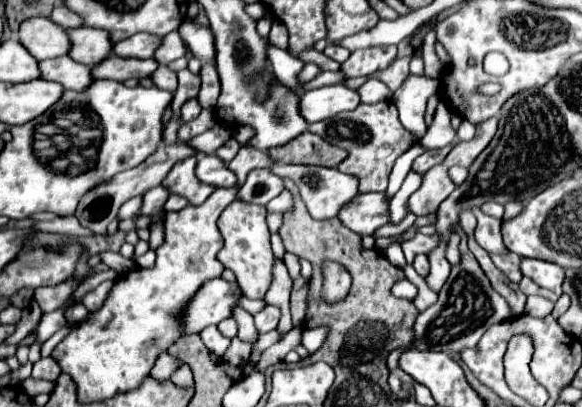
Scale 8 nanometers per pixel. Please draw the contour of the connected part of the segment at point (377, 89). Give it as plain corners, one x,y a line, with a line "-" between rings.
367,80
361,88
359,88
359,96
365,104
375,104
375,102
383,102
383,100
391,100
391,90
387,90
387,86
383,86
383,82
379,80

